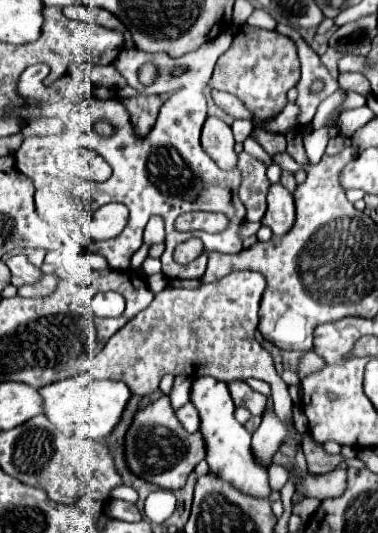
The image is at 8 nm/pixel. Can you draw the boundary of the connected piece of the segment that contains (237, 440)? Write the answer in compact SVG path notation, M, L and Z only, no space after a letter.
M203 375L201 379L193 379L191 397L189 401L197 405L197 413L201 415L201 427L199 433L205 439L205 451L207 451L207 463L209 469L227 483L235 485L247 495L253 497L269 497L269 483L267 483L267 469L257 463L251 451L251 433L235 419L235 405L229 395L227 383L221 383L213 377Z

